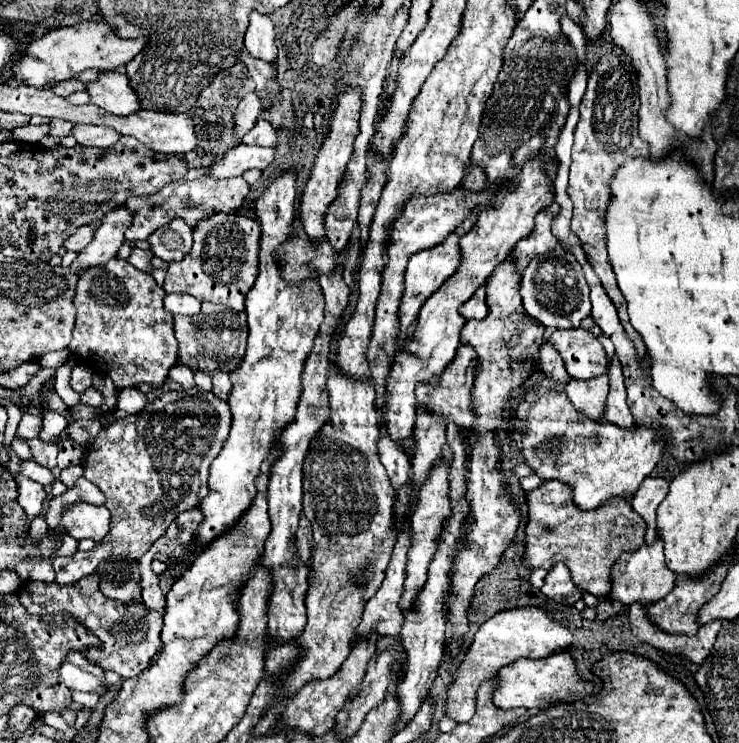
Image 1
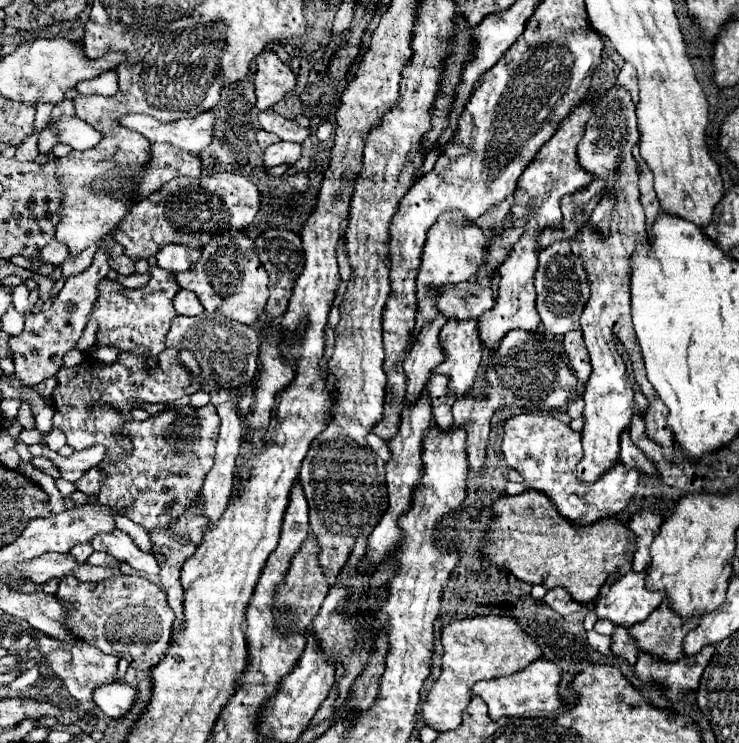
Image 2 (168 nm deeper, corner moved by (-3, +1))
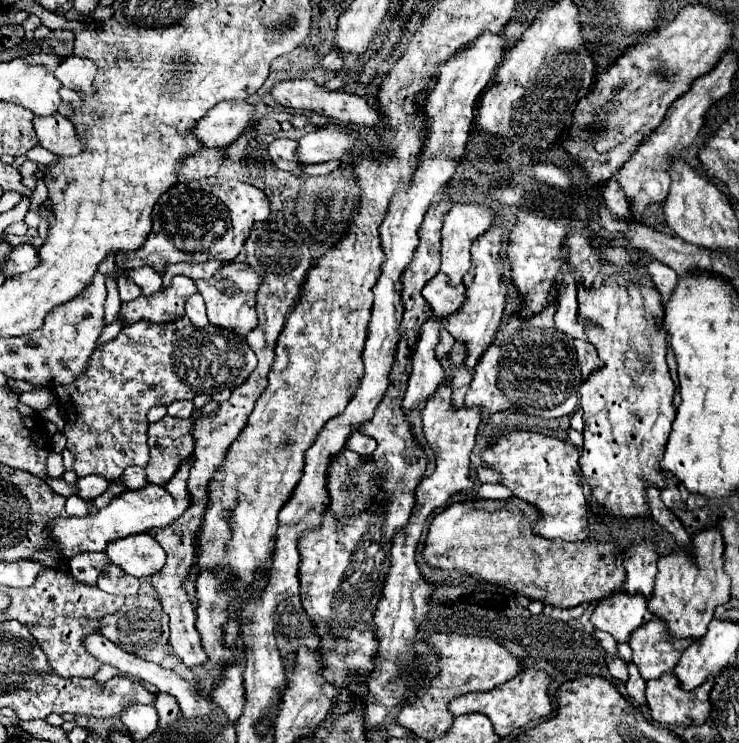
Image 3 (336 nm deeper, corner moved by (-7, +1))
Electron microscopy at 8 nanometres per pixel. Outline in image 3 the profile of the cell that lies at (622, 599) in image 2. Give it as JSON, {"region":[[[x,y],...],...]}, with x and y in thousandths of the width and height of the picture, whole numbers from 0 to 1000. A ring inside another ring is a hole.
{"region":[[[831,797],[809,810],[798,837],[804,845],[825,851],[834,864],[847,864],[853,853],[869,840],[880,837],[885,826],[874,816],[874,802],[861,797]]]}

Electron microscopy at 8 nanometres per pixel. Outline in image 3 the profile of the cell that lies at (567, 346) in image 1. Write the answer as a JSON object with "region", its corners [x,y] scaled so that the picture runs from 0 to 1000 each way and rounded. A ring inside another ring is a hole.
{"region":[[[777,458],[777,468],[779,468],[779,479],[782,479],[788,506],[793,509],[801,501],[801,495],[806,495],[806,490],[812,490],[812,482],[806,476],[804,463],[798,463],[793,458]]]}

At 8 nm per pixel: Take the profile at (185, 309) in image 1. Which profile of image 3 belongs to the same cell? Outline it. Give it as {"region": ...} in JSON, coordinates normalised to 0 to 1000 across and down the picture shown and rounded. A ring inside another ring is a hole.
{"region":[[[260,396],[254,404],[252,404],[252,425],[257,428],[257,433],[265,439],[265,441],[273,441],[281,436],[281,428],[279,428],[279,412],[276,412],[276,404],[271,396]]]}

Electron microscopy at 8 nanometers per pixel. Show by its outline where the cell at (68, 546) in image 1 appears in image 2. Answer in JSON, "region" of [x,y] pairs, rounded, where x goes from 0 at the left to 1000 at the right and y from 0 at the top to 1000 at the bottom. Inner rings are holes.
{"region":[[[103,732],[103,735],[95,740],[95,746],[103,748],[103,756],[106,756],[106,759],[114,759],[116,751],[119,751],[124,743],[127,743],[127,738],[124,738],[122,732]]]}

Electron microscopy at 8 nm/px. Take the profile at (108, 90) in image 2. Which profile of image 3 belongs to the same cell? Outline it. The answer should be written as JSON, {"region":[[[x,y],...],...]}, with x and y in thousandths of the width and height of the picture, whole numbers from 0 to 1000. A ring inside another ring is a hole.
{"region":[[[89,75],[84,86],[76,92],[76,105],[84,110],[87,118],[100,124],[111,124],[116,129],[127,127],[124,116],[124,81],[108,75]]]}

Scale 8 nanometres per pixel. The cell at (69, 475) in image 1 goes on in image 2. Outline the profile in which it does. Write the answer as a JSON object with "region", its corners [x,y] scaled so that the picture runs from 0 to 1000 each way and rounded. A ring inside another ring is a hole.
{"region":[[[122,630],[119,635],[114,635],[114,641],[103,649],[108,662],[116,665],[133,665],[135,662],[135,646],[141,646],[141,635],[135,630]]]}

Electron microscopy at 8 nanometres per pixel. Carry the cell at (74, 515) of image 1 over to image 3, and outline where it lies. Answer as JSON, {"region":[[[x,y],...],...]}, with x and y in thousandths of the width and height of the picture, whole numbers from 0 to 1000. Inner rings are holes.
{"region":[[[200,719],[171,721],[168,727],[149,729],[143,748],[152,759],[160,759],[162,764],[168,764],[168,770],[184,778],[208,775],[225,754],[217,732]]]}

